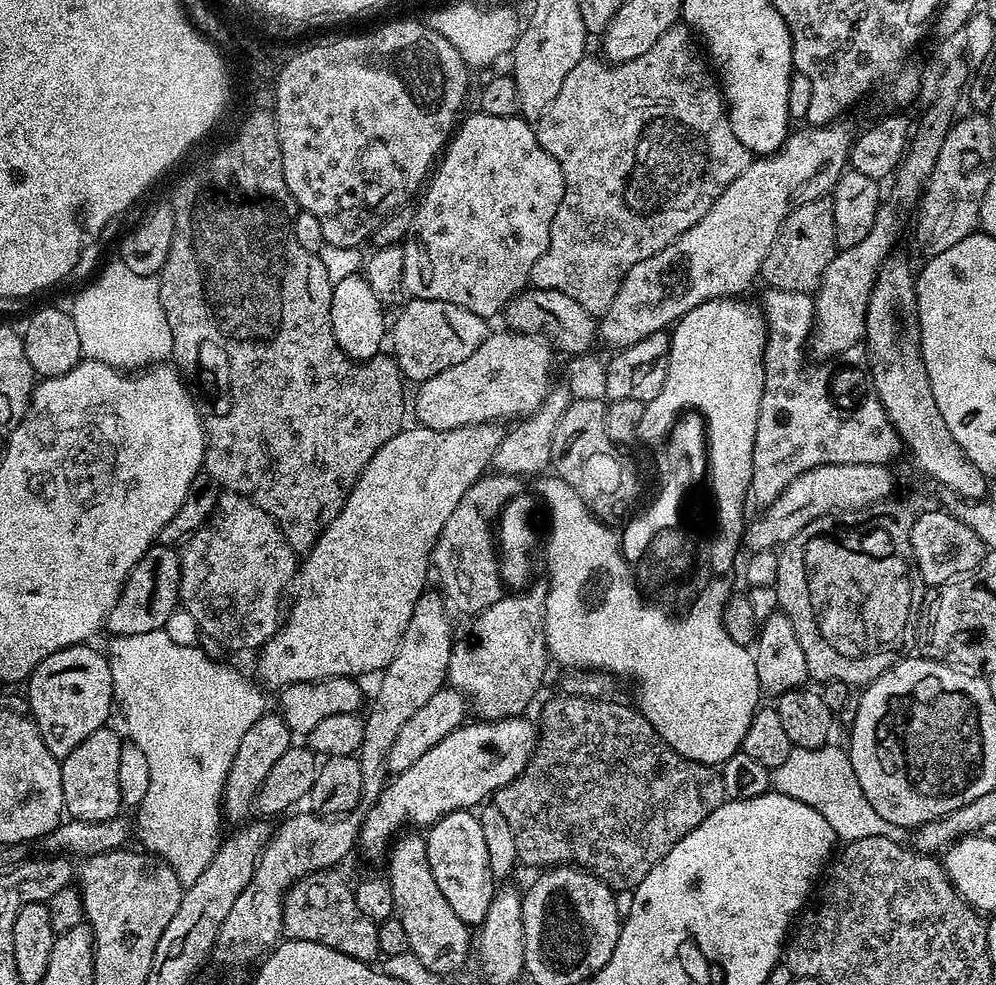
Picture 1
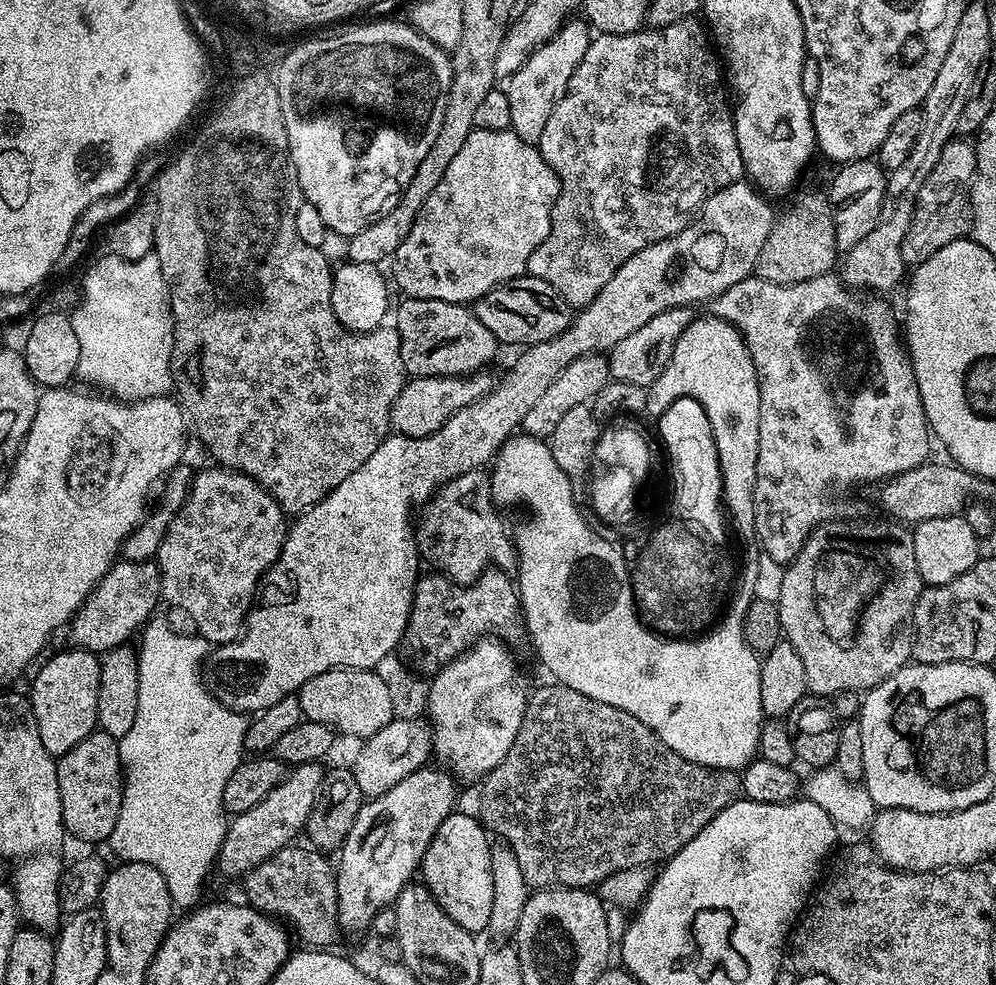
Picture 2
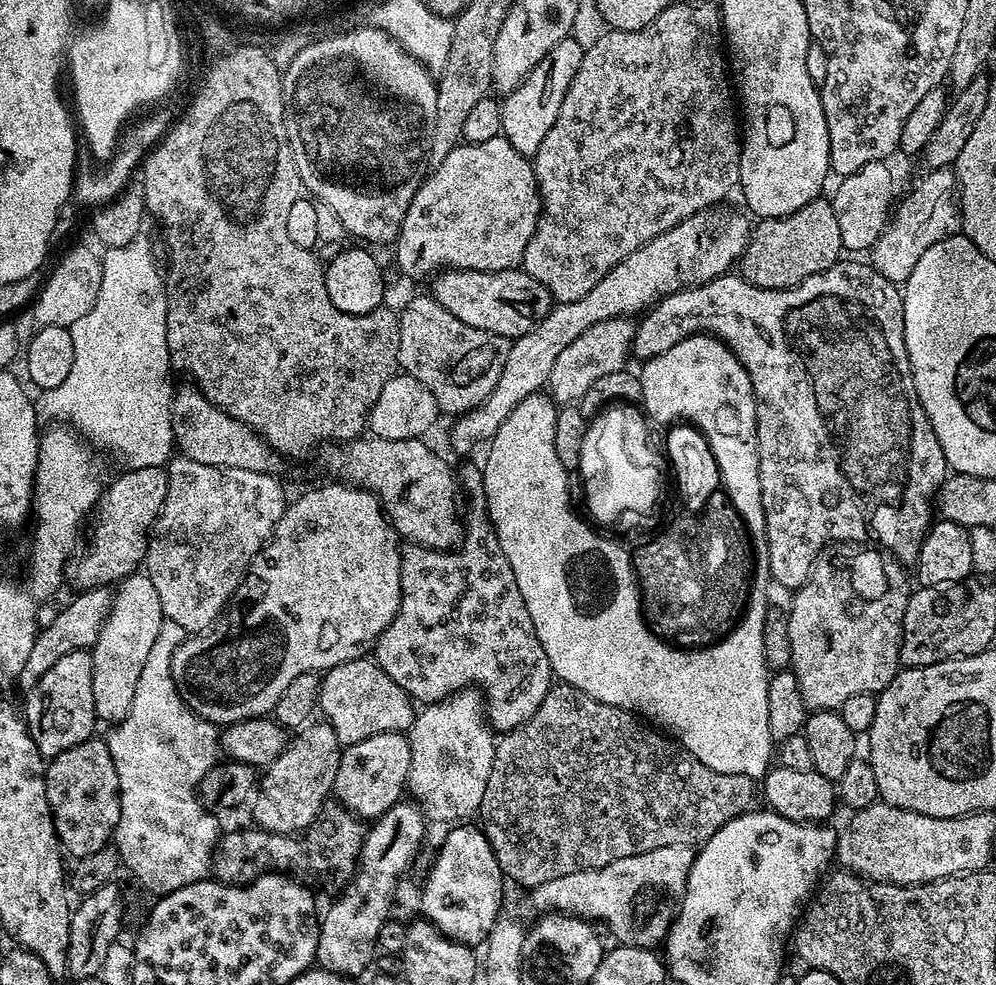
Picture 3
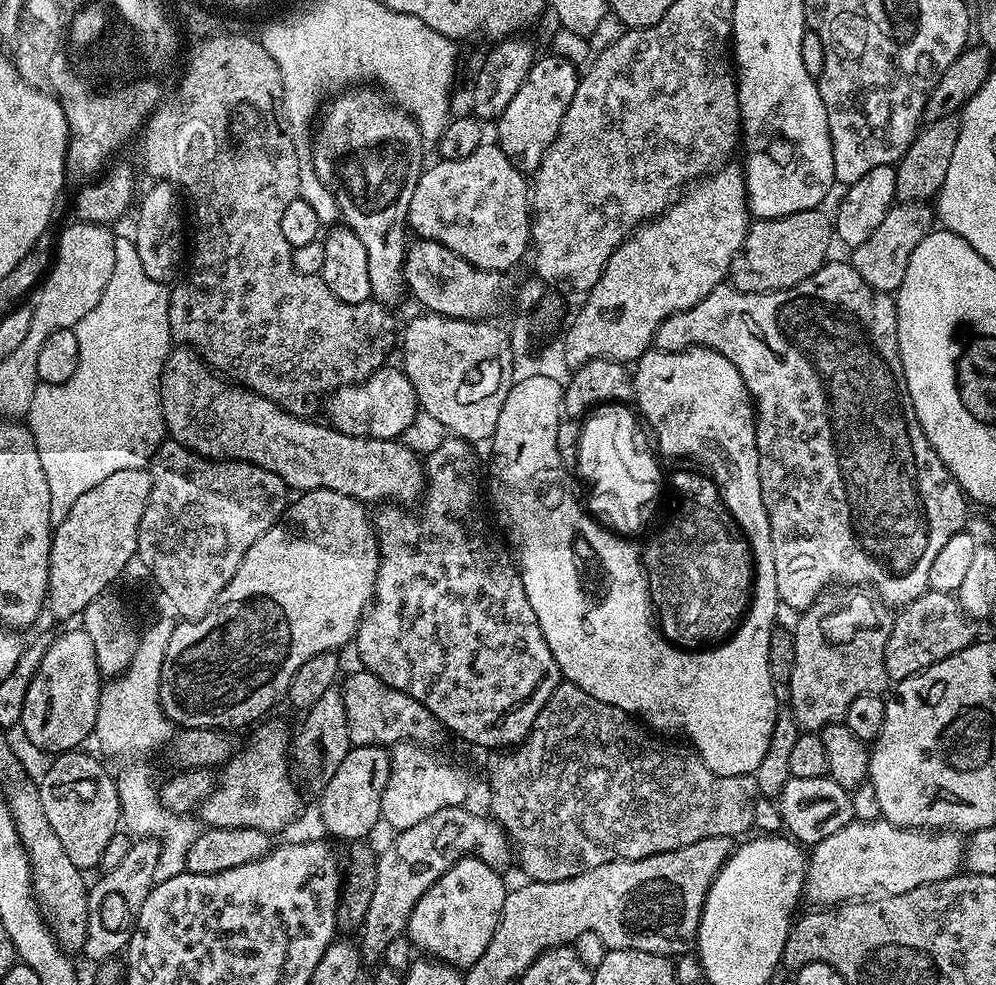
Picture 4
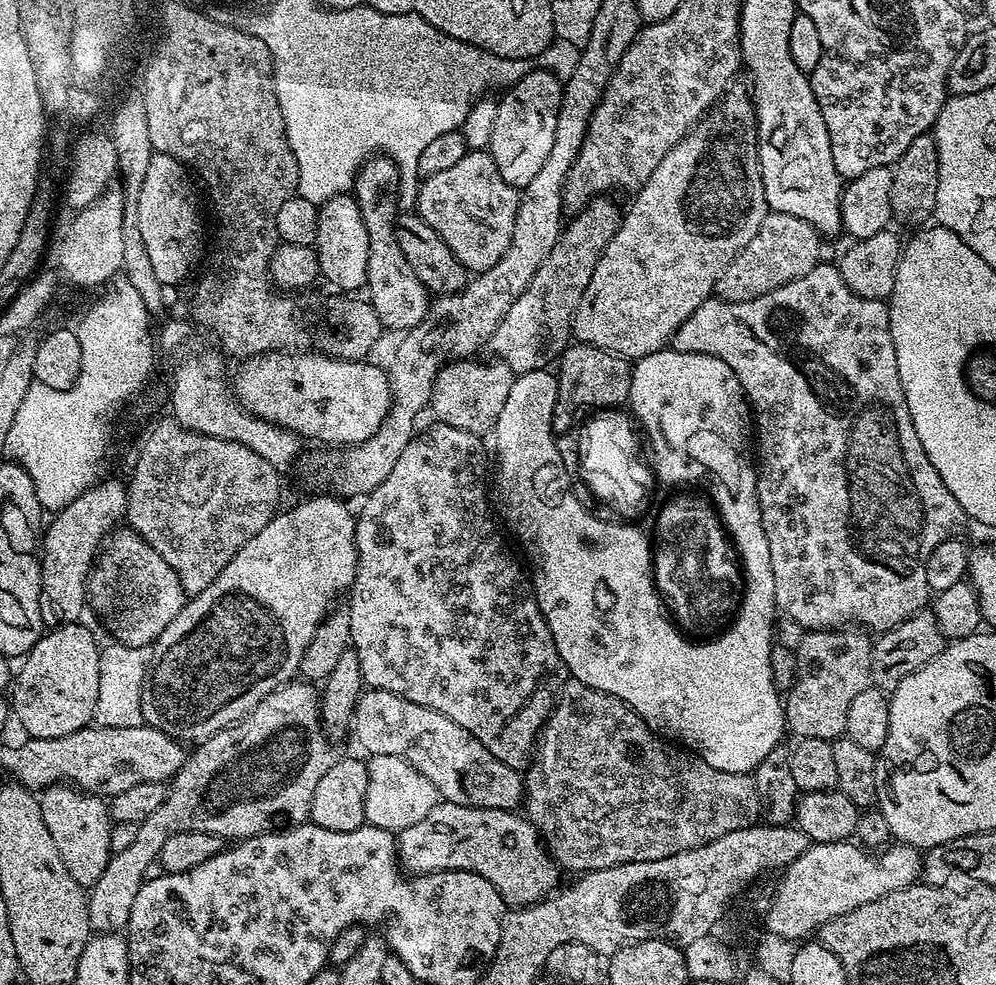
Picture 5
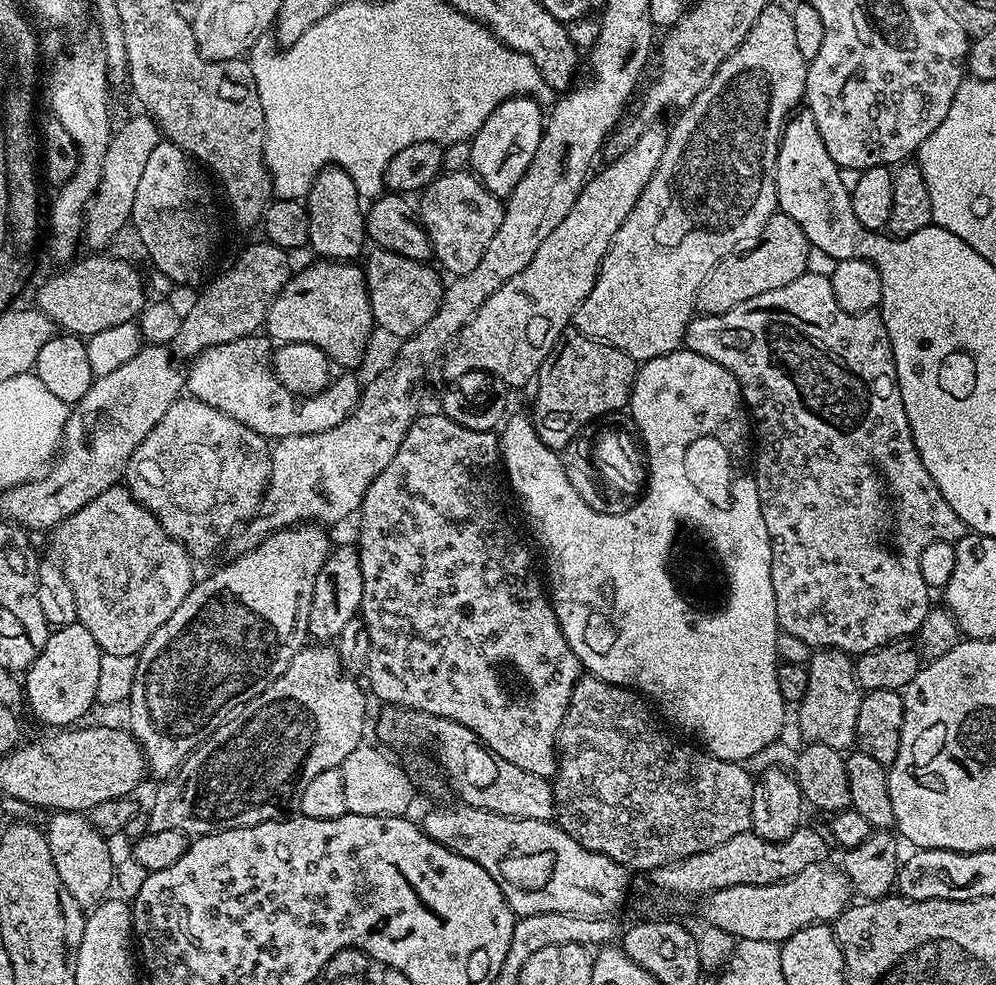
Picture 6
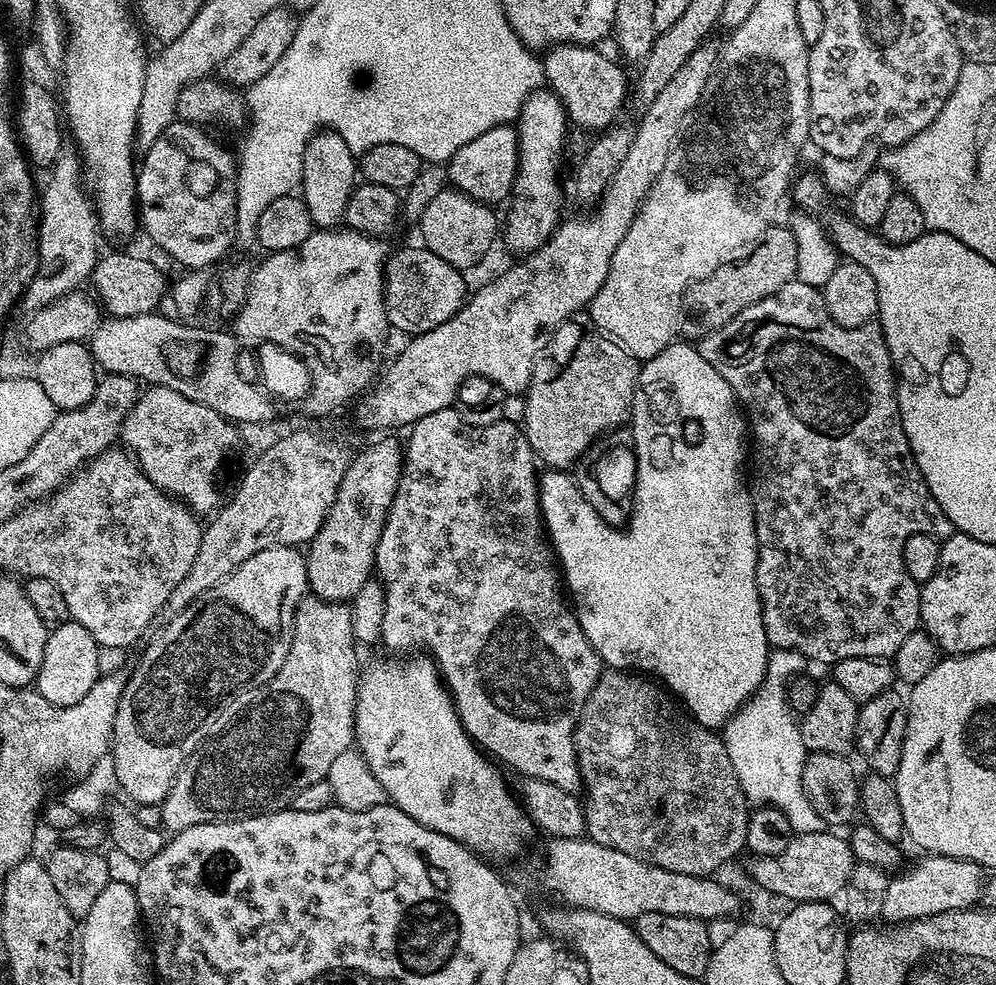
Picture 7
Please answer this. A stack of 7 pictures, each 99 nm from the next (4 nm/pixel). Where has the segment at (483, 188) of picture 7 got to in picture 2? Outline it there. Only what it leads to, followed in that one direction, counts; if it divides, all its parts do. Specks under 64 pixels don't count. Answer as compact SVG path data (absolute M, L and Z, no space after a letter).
M569 18L545 44L539 44L513 76L507 77L506 91L510 98L510 129L522 142L539 145L542 130L546 130L554 106L566 94L566 86L578 70L578 62L586 55L590 39L590 28L583 19Z

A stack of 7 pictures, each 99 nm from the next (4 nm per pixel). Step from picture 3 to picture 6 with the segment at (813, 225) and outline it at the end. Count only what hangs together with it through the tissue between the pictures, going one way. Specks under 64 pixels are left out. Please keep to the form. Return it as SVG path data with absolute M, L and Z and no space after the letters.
M775 211L766 222L762 239L739 254L727 256L702 282L696 291L697 313L705 316L726 314L726 310L734 310L734 306L742 306L750 298L758 298L758 294L766 294L770 290L778 290L778 286L786 286L794 282L803 272L808 271L809 242L806 234L802 234L802 226L794 222L782 211Z

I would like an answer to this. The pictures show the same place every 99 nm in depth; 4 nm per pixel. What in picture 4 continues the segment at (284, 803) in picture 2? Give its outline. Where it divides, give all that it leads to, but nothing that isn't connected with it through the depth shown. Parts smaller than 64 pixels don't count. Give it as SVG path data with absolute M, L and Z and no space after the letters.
M332 687L314 702L303 713L304 721L293 731L290 736L290 764L294 769L295 775L300 775L299 783L312 791L312 794L318 794L334 778L334 770L338 770L342 758L354 747L350 738L350 730L346 722L346 706L344 697L339 687Z

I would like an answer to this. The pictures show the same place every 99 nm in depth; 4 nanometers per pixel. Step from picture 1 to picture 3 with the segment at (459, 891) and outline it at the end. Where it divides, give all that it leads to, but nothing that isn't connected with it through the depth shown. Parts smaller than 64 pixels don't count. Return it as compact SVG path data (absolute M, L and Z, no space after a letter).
M452 826L448 837L440 844L440 853L424 880L424 893L420 896L420 908L423 919L433 924L443 936L450 940L457 940L460 944L469 946L483 945L488 939L490 930L502 915L500 903L504 900L504 884L506 877L498 866L498 858L494 858L494 850L490 842L484 837L479 827L464 828L468 826Z

